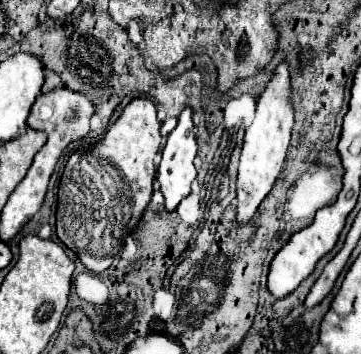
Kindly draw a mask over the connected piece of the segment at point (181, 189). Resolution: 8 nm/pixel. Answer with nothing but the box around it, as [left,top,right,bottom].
[157,108,197,212]

